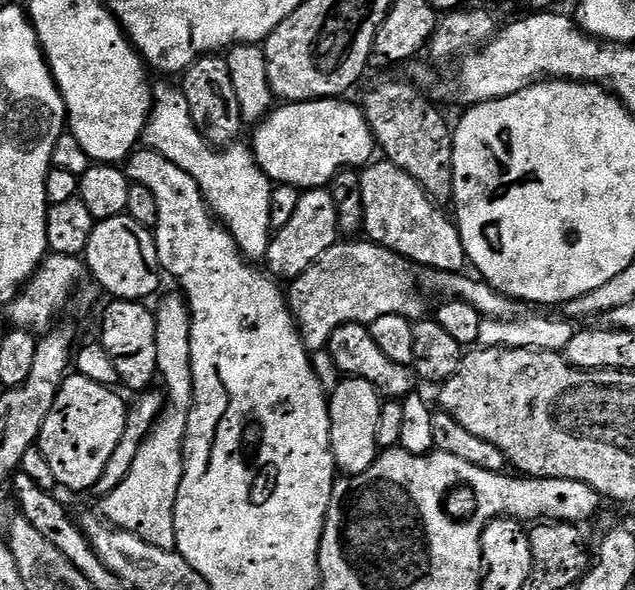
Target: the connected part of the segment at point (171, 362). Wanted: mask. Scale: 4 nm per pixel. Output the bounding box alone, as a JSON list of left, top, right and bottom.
[104,290,194,549]

